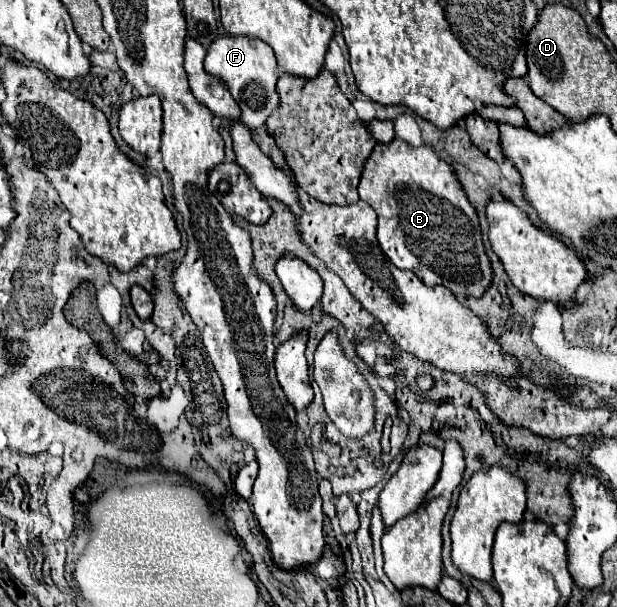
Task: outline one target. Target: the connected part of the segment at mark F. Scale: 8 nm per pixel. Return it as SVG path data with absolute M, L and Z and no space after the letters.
M221 36L217 38L205 56L203 64L205 72L219 78L235 98L235 102L241 108L241 124L249 128L259 128L265 124L265 120L271 116L275 106L279 104L279 96L275 90L277 84L277 62L271 46L267 46L259 38L249 36Z

